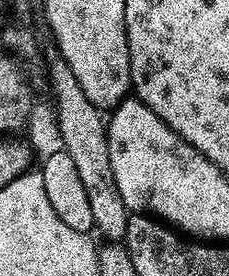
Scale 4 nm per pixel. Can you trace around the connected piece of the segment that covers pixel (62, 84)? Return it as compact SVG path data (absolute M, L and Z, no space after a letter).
M52 49L48 55L48 83L52 86L54 106L58 129L61 130L64 151L70 153L74 166L86 189L90 210L94 213L94 228L105 235L105 240L120 241L126 233L129 210L126 201L122 201L122 193L118 193L118 181L114 181L114 169L110 169L110 149L108 148L108 132L106 119L101 108L92 104L90 97L82 93L82 85L78 85L78 77L74 77L74 69L66 65L60 52Z

